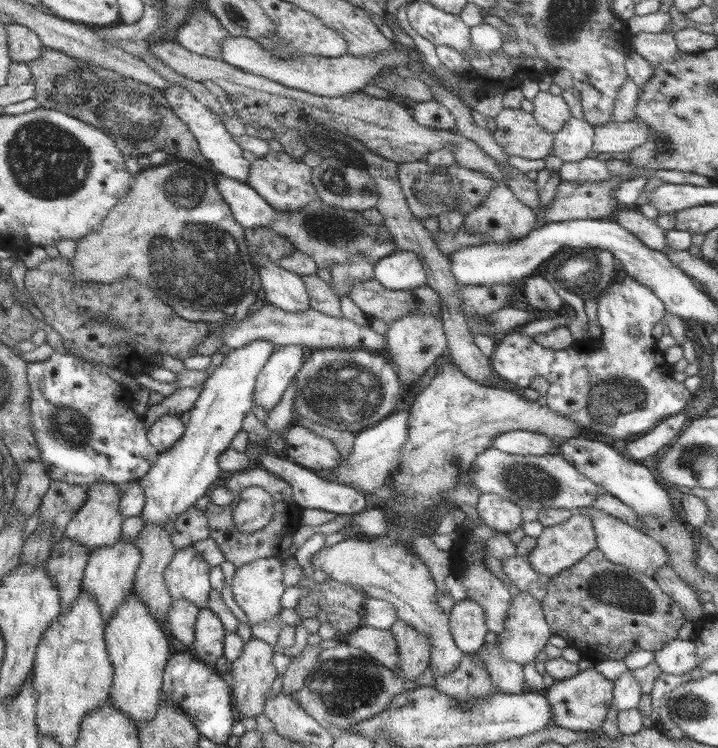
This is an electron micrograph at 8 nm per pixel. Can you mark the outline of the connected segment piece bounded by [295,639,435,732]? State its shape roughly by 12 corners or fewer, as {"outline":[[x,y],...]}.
{"outline":[[340,639],[323,649],[299,706],[321,727],[348,730],[384,712],[414,681]]}

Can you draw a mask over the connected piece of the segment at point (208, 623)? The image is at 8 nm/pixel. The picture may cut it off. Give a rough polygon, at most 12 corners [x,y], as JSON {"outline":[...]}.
{"outline":[[201,609],[192,647],[199,661],[215,665],[227,630],[219,615]]}

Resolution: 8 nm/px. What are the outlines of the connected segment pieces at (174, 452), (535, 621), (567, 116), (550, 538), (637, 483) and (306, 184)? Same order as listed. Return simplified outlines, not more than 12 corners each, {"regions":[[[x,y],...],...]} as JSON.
{"regions":[[[258,339],[212,369],[185,434],[140,480],[144,522],[165,525],[220,474],[259,374]],[[513,597],[496,647],[506,662],[535,664],[553,635],[539,600]],[[540,91],[532,114],[544,130],[560,132],[572,117],[561,95]],[[576,511],[544,527],[526,557],[551,579],[597,546],[591,518]],[[594,440],[556,454],[639,516],[678,518],[646,464]],[[274,151],[250,164],[246,183],[276,210],[322,202],[312,168]]]}

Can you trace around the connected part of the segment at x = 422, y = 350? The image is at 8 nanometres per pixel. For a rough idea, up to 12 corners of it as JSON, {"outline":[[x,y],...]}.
{"outline":[[440,318],[392,321],[385,352],[410,387],[447,349]]}

